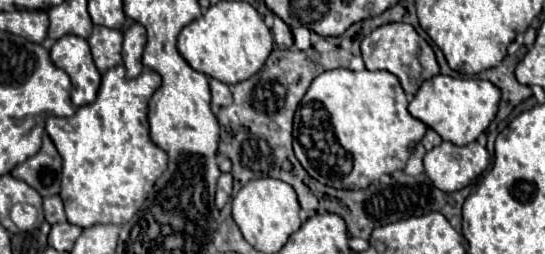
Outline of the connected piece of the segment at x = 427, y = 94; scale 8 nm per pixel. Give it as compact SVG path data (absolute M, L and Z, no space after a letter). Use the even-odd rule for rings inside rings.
M434 76L426 80L418 94L408 104L408 112L422 120L428 128L436 130L442 140L452 142L456 146L464 146L474 142L494 120L498 112L500 102L500 90L488 82L488 80L464 80L464 78L452 78L452 76Z

